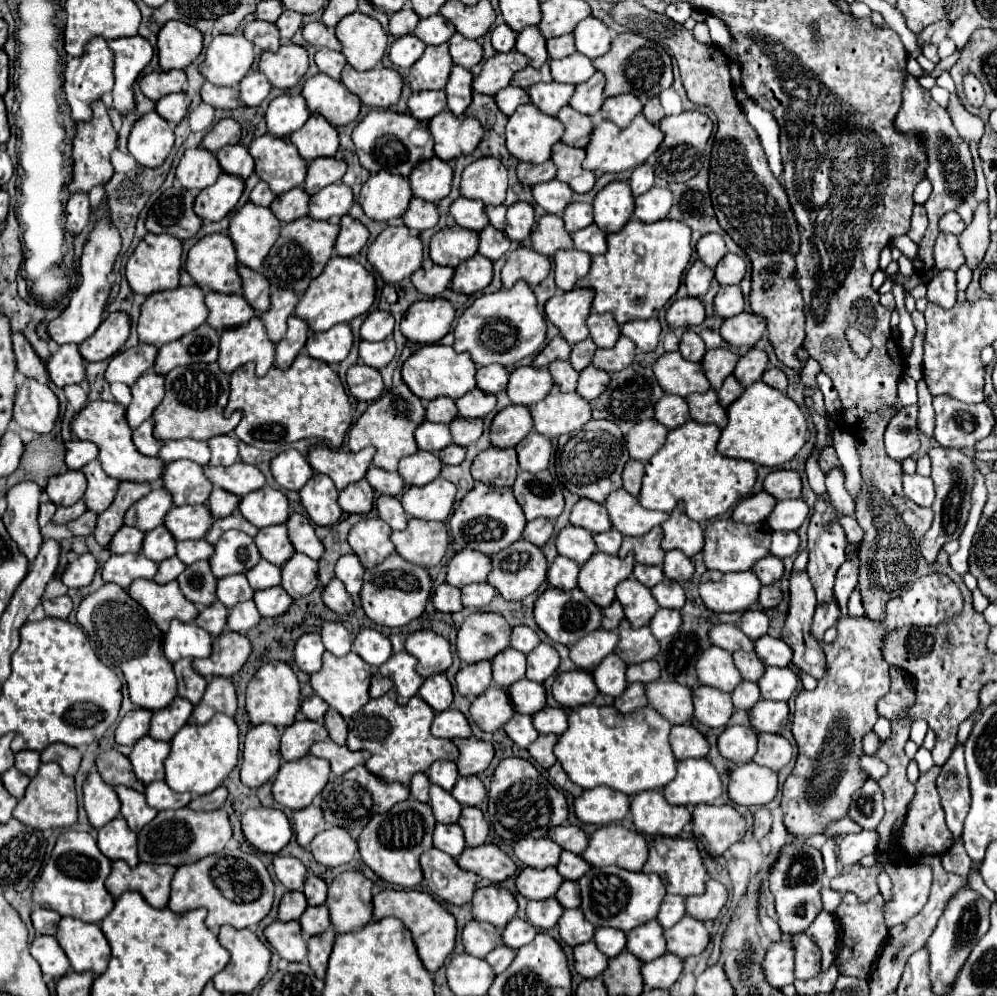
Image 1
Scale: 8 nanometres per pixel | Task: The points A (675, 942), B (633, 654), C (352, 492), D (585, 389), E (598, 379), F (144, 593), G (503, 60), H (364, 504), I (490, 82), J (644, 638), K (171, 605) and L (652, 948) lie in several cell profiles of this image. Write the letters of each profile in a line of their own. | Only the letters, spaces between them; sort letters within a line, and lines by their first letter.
A
B J
C H
D E
F K
G I
L

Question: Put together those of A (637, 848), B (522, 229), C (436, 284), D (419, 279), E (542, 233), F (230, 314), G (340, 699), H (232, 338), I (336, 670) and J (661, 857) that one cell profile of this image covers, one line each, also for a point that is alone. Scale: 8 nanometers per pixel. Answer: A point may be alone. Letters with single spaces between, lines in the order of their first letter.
A
B
C D
E
F
G I
H
J

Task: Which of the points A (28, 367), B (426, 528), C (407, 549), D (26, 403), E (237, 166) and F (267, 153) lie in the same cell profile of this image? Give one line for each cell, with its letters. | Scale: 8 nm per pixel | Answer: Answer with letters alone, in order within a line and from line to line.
A
B C
D
E
F

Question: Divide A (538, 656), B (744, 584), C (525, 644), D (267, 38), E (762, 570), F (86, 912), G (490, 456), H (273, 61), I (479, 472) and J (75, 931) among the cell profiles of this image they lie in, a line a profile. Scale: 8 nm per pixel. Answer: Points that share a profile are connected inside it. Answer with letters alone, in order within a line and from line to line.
A
B
C
D
E
F
G I
H
J

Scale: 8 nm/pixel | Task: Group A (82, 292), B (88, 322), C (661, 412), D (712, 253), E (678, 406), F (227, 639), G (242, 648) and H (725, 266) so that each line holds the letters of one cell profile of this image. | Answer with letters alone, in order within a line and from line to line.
A B
C E
D
F G
H

